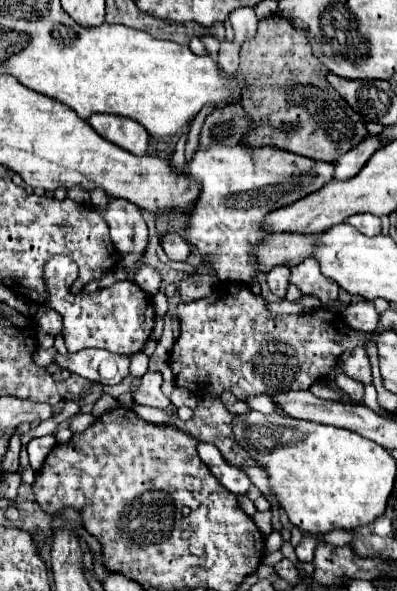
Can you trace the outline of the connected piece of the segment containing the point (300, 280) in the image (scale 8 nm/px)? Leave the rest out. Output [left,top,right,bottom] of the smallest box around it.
[290,257,340,305]

